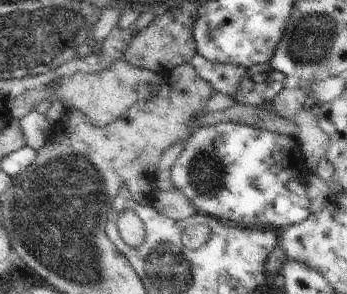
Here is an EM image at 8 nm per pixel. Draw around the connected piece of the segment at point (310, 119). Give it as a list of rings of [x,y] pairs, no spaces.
[[[302,108],[293,116],[293,121],[297,124],[298,133],[296,140],[304,156],[304,165],[308,172],[315,172],[318,163],[322,158],[327,157],[327,152],[330,146],[330,137],[318,126],[318,117],[312,114],[311,109]]]

